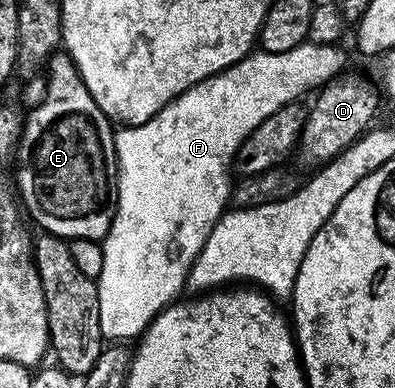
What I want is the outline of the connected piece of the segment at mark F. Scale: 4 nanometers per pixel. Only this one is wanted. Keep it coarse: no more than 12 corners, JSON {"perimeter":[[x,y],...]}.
{"perimeter":[[254,51],[113,134],[99,331],[182,296],[243,139],[342,72]]}

